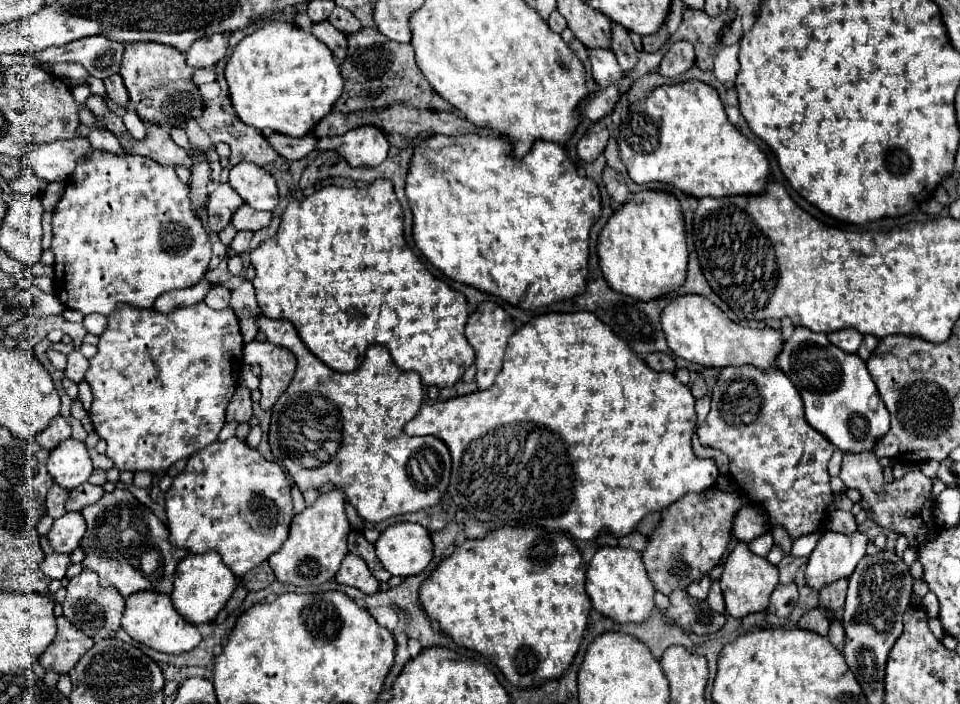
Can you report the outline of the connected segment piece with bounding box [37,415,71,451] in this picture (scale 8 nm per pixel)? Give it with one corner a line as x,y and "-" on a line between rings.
57,415
57,417
49,423
49,427
37,437
37,443
39,443
43,449
51,451
51,449
55,449
55,445
59,445
61,441
65,441
65,439
69,439
69,437
71,437
71,427
69,427
67,419
61,417
61,415

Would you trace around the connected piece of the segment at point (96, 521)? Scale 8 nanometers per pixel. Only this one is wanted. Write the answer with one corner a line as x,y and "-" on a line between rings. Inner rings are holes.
115,489
113,493
105,493
101,501
85,507
81,515
87,521
87,533
81,541
81,547
87,553
83,567
97,571
103,587
115,587
123,597
137,591
155,591
167,595
173,591
173,571
189,551
179,549
169,541
167,527
151,513
151,509
141,505
129,491
-
155,549
159,555
157,569
141,569
141,557

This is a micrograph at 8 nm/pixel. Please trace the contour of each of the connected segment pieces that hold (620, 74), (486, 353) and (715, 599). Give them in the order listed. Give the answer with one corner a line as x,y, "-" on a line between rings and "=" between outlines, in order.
589,49
589,59
591,59
591,71
593,79
601,89
609,87
611,83
621,83
625,77
625,71
617,63
613,51
609,49
=
493,301
481,303
477,307
477,311
473,315
469,315
469,321
465,325
465,337
477,353
475,383
477,383
479,389
489,389
493,385
493,381
495,381
495,377
497,377
497,373
501,371
501,365
503,365
503,355
505,355
509,335
513,335
513,333
515,333
515,323
513,323
511,315
=
719,581
711,583
711,591
709,591
709,597
707,597
707,603
709,603
709,607
713,611
725,613
725,601
723,601
723,593
721,593
721,587
719,587

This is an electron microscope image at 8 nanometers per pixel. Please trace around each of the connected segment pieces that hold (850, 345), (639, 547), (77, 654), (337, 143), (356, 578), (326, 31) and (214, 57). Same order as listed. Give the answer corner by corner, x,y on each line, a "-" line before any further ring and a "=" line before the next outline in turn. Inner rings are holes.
841,329
841,331
829,333
829,341
833,345
837,345
839,349
847,351
847,353
855,353
857,347
863,341
863,335
859,331
855,331
855,329
=
631,533
629,537
621,537
619,545
621,547
631,547
631,549
635,549
635,551
641,553
645,549
645,545
647,545
647,537
641,535
641,533
=
65,617
57,619
57,637
49,649
41,655
41,667
47,671
55,671
59,675
67,675
77,661
93,647
93,639
85,633
79,633
=
373,125
357,127
345,133
343,137
325,137
317,143
319,151
335,151
341,153
341,157
347,159
353,167
377,167
387,159
389,143
381,129
=
351,553
343,559
343,565
337,571
335,579
337,579
337,583
357,587
365,595
373,595
373,593
379,591
379,581
371,575
365,561
361,557
357,557
357,555
351,555
=
319,23
319,25
313,25
311,33
315,37
319,37
335,55
337,63
345,61
345,55
347,55
347,35
341,33
339,29
335,29
331,23
=
213,35
205,37
201,41
195,41
191,49
185,53
187,63
195,69
199,67
213,67
217,61
221,61
229,47
229,35

